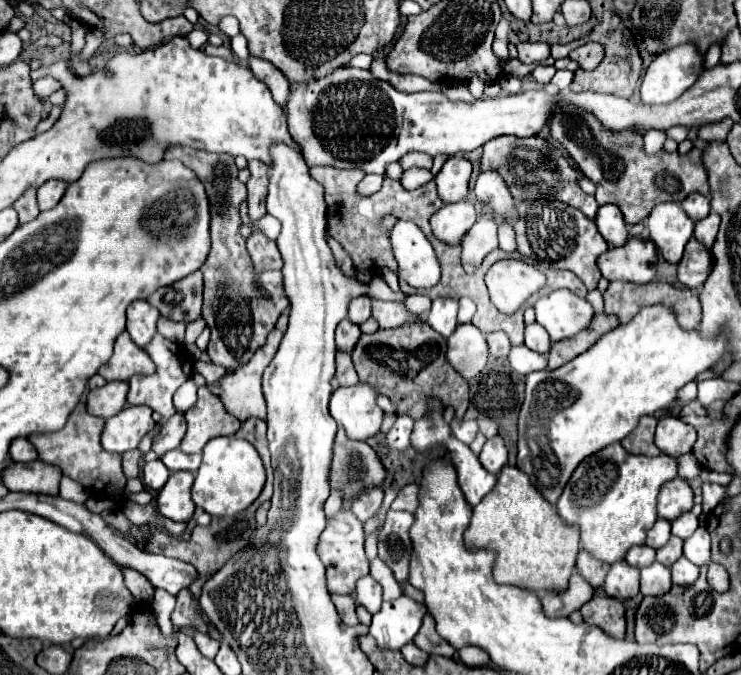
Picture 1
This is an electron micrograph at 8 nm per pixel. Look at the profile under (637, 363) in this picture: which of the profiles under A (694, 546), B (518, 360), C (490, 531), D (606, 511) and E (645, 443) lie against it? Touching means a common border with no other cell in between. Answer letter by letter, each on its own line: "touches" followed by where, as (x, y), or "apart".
A: apart
B: touches (536, 370)
C: touches (534, 486)
D: touches (579, 465)
E: touches (637, 425)

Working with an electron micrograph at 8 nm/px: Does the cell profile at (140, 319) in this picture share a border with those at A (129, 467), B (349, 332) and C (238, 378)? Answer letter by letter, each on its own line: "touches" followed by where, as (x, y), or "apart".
A: apart
B: apart
C: apart

